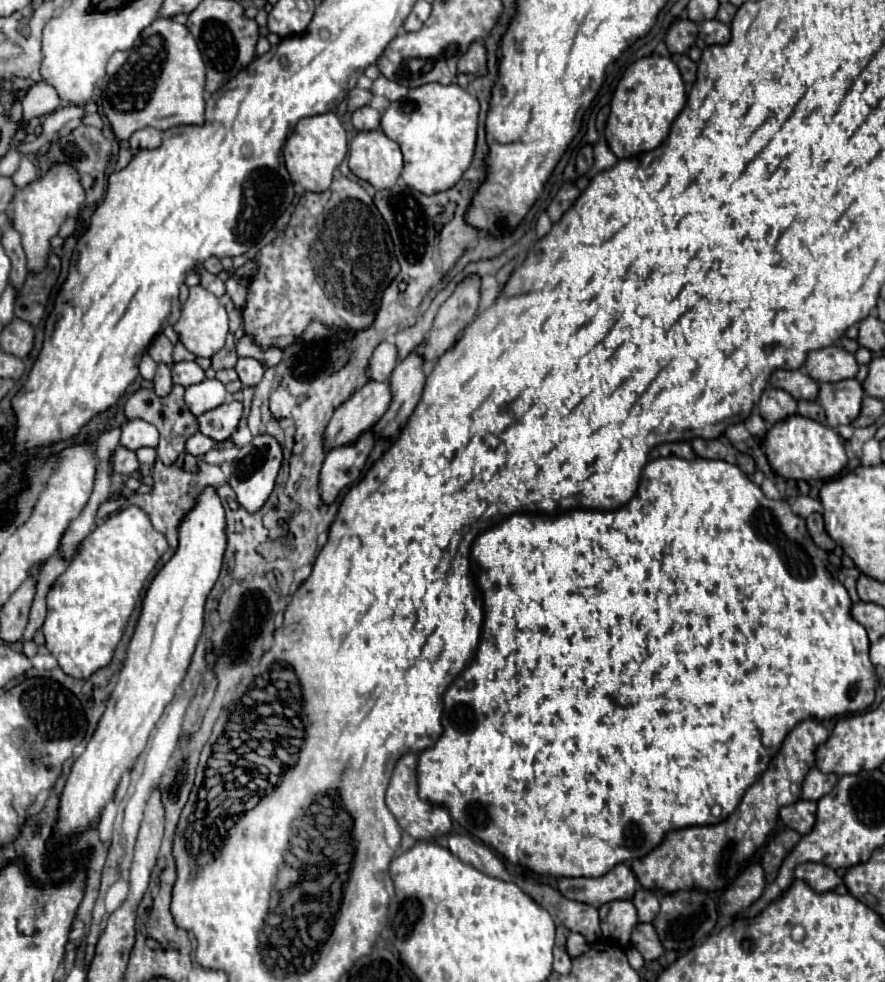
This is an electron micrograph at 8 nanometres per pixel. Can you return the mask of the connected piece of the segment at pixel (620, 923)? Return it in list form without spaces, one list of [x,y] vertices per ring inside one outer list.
[[[613,900],[609,902],[609,914],[603,920],[605,938],[617,942],[619,946],[629,944],[633,926],[637,924],[637,910],[631,900]]]

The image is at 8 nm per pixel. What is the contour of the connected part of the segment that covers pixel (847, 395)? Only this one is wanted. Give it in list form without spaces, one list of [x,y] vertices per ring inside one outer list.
[[[857,380],[819,384],[817,402],[825,410],[827,424],[831,428],[835,428],[839,424],[851,424],[859,416],[863,394],[865,392]]]

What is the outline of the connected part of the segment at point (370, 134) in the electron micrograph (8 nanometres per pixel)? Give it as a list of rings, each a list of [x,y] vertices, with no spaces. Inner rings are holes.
[[[363,130],[349,144],[349,168],[357,178],[385,190],[395,186],[401,176],[403,154],[399,144],[387,138],[383,130]]]

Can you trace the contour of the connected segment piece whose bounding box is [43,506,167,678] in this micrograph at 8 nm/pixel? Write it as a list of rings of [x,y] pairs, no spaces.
[[[127,506],[111,514],[85,538],[69,568],[55,580],[47,594],[45,646],[65,674],[89,678],[95,670],[111,662],[145,580],[165,552],[165,536],[153,528],[149,516],[139,506]]]

